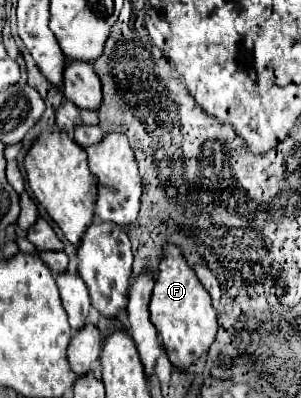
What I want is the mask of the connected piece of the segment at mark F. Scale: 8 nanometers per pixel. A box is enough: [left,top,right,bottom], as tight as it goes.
[151,245,217,373]

